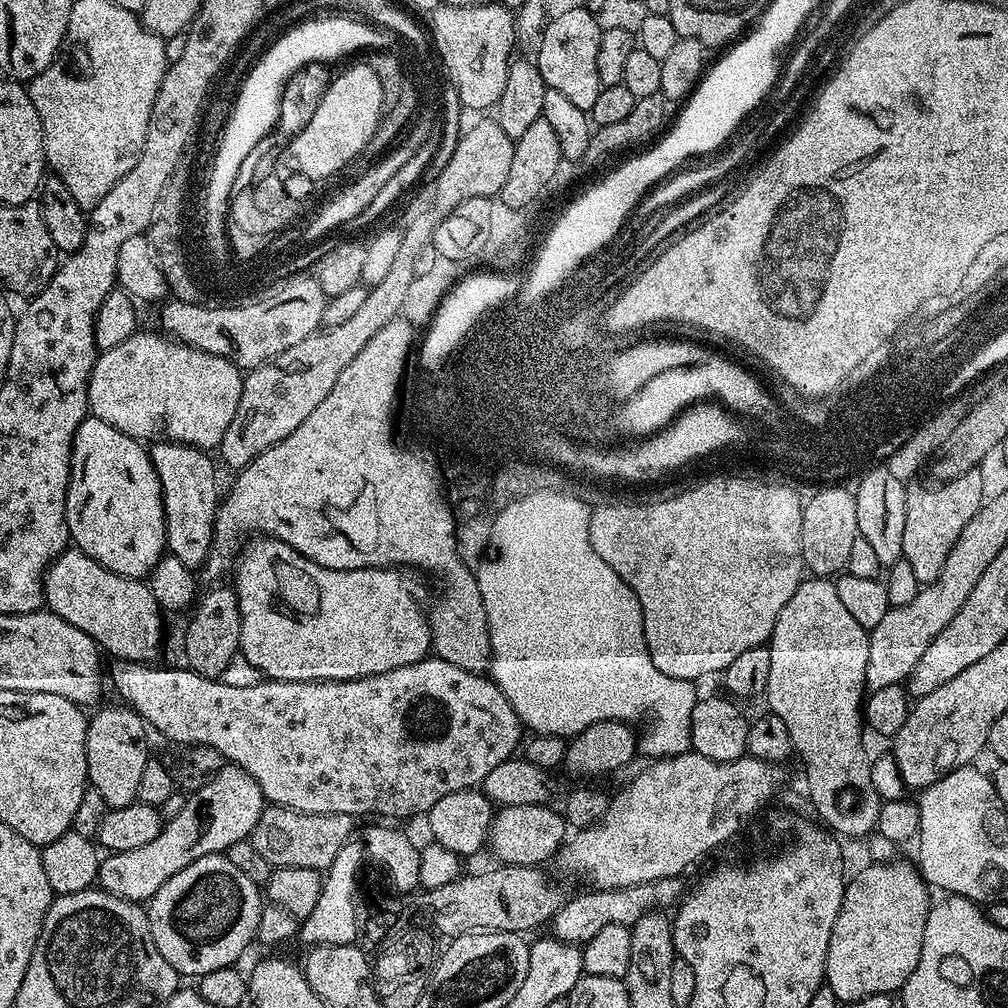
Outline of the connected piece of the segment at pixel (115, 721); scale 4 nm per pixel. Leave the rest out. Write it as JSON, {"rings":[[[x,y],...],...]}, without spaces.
{"rings":[[[130,706],[121,707],[97,707],[97,712],[91,713],[86,730],[88,782],[90,788],[101,795],[102,802],[108,810],[125,808],[137,803],[142,770],[146,770],[150,759],[147,736],[149,733],[146,731],[143,718]]]}

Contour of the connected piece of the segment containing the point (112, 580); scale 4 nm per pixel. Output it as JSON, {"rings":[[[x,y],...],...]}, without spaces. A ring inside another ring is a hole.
{"rings":[[[75,546],[65,548],[64,553],[54,563],[49,564],[48,571],[44,573],[44,604],[47,611],[66,618],[70,626],[78,626],[78,630],[90,634],[90,638],[116,660],[152,662],[160,652],[166,616],[154,598],[151,587],[143,579],[131,580],[128,576],[119,576],[106,570],[98,562],[94,562],[94,558],[90,558]]]}

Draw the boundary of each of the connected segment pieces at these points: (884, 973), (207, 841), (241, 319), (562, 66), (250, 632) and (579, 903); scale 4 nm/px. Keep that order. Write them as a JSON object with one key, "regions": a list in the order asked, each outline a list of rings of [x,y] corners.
{"regions":[[[[893,859],[887,864],[869,863],[869,868],[862,869],[853,880],[851,877],[845,883],[838,922],[830,934],[824,971],[827,988],[834,990],[842,1002],[899,993],[910,974],[914,974],[914,966],[918,966],[918,954],[922,954],[922,934],[926,934],[926,918],[934,900],[928,897],[930,888],[924,883],[919,867],[900,859]]],[[[225,763],[205,784],[187,797],[188,801],[167,817],[158,838],[138,850],[108,854],[100,861],[98,884],[101,889],[123,900],[147,902],[178,870],[186,870],[198,858],[227,853],[234,842],[249,839],[263,814],[266,801],[258,782],[235,764]]],[[[297,274],[285,277],[252,304],[237,308],[210,308],[207,303],[187,304],[169,299],[160,312],[159,327],[181,344],[226,358],[241,370],[251,370],[290,350],[290,346],[298,346],[317,331],[325,303],[324,291],[315,275]]],[[[587,7],[568,8],[551,17],[544,25],[544,32],[540,35],[534,63],[542,74],[547,88],[558,90],[558,94],[564,95],[578,110],[591,113],[594,101],[598,99],[601,90],[601,82],[598,78],[598,42],[602,24]]],[[[268,536],[261,537],[260,539],[262,540],[252,542],[244,550],[242,548],[239,551],[238,559],[234,564],[234,573],[236,572],[234,591],[241,612],[239,655],[244,656],[246,662],[250,662],[252,666],[257,668],[260,671],[261,677],[270,680],[289,680],[290,682],[306,682],[307,680],[360,680],[363,676],[377,676],[383,672],[394,670],[398,666],[410,666],[429,655],[432,647],[432,632],[428,629],[426,608],[420,605],[420,600],[416,597],[416,584],[408,577],[411,575],[407,571],[397,570],[396,568],[330,570],[310,562],[302,554],[298,554],[298,550],[286,546],[286,542]]],[[[671,876],[656,880],[652,884],[639,884],[625,888],[597,888],[584,890],[588,892],[580,892],[577,896],[569,895],[550,921],[551,935],[567,944],[583,946],[590,938],[594,938],[594,934],[598,934],[598,930],[603,930],[606,926],[615,924],[631,926],[647,912],[668,910],[668,907],[671,909],[685,895],[686,884],[682,881],[680,876]]]]}

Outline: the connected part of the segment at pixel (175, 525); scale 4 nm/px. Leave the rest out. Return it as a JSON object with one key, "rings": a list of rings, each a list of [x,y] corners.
{"rings":[[[161,439],[150,448],[154,470],[160,479],[164,495],[167,551],[182,566],[193,570],[203,569],[216,535],[216,509],[222,499],[216,493],[216,468],[207,451],[193,448],[190,444],[174,444]]]}

